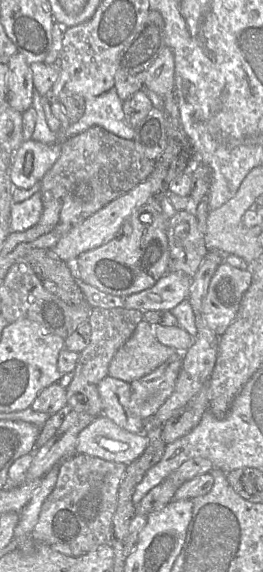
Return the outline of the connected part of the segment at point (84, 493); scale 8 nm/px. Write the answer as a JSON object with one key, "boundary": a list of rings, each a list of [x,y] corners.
{"boundary":[[[75,454],[64,459],[58,466],[55,487],[41,507],[32,535],[38,542],[50,546],[67,544],[74,556],[82,556],[110,541],[118,489],[127,464],[87,454]]]}

